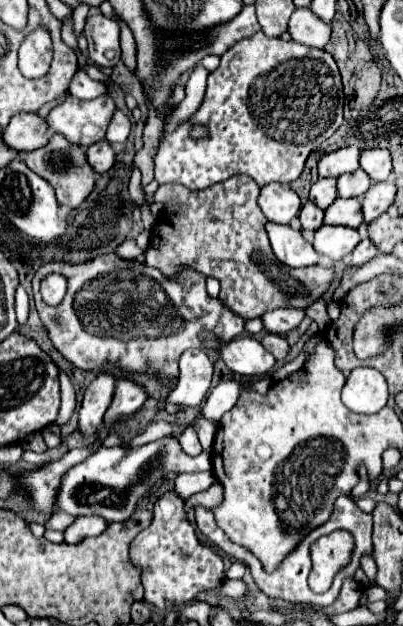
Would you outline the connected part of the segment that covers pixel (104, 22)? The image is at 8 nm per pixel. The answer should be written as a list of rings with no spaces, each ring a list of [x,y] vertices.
[[[89,16],[85,24],[85,36],[89,40],[89,58],[101,66],[111,68],[121,60],[119,46],[119,22],[111,16]]]

